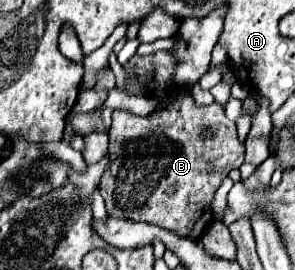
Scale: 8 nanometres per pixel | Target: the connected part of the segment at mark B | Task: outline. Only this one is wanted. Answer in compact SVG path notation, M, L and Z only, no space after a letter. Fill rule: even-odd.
M157 51L153 55L145 57L131 57L125 63L125 71L137 79L139 83L145 85L147 95L155 95L159 99L159 107L155 113L147 117L137 117L127 111L113 111L113 123L109 129L109 153L111 153L111 165L107 167L107 173L103 175L103 181L99 185L99 191L105 199L107 213L111 217L121 217L121 219L133 219L133 221L143 221L151 225L159 225L163 229L171 229L173 233L183 233L183 237L199 239L205 233L205 227L209 227L213 219L211 211L211 201L215 197L215 191L219 189L221 181L229 175L231 169L237 169L243 165L245 157L245 145L237 139L237 127L233 121L225 117L225 111L221 105L211 103L209 107L199 107L183 87L175 87L171 83L171 73L173 73L175 57L169 51ZM209 127L213 131L211 137L203 139L201 131ZM213 161L215 173L207 173L207 163ZM173 187L173 195L167 195L167 189Z

